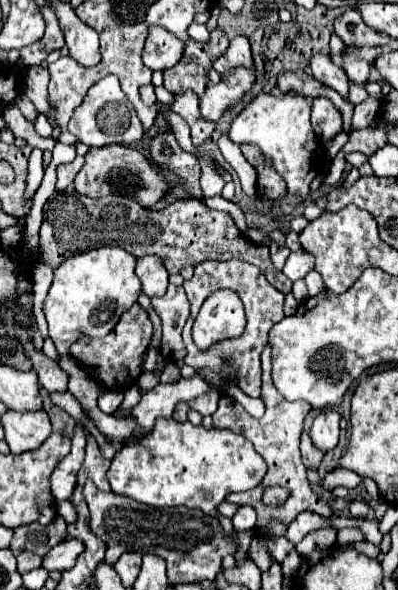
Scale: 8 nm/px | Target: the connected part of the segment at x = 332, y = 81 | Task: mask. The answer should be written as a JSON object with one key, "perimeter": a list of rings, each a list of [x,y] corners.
{"perimeter":[[[313,55],[309,59],[309,69],[311,75],[321,81],[323,85],[329,85],[331,89],[335,89],[339,95],[343,95],[347,99],[347,87],[349,87],[349,79],[345,75],[345,71],[341,67],[337,67],[331,57],[327,55]]]}

